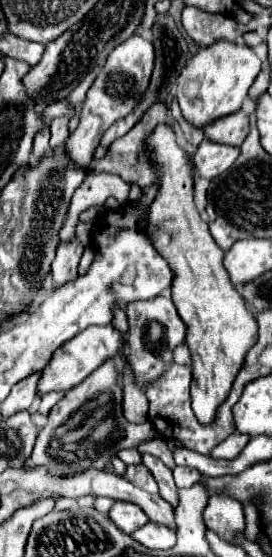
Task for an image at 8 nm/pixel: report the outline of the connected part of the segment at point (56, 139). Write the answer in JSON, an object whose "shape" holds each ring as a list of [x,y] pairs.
{"shape":[[[55,117],[51,121],[51,147],[61,147],[69,137],[69,117]]]}

